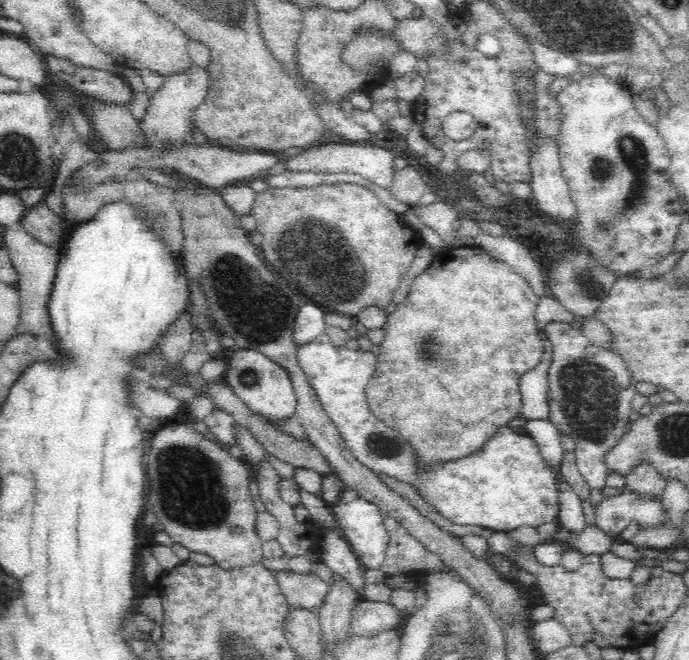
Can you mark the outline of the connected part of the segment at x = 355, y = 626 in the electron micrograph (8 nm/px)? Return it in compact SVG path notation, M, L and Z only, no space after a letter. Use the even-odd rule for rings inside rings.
M364 602L356 604L352 608L352 634L354 636L366 636L372 638L384 630L396 630L402 628L404 620L408 616L400 614L390 602Z

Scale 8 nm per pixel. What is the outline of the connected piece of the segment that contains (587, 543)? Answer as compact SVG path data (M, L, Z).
M558 522L556 532L552 534L550 540L558 542L562 548L580 550L584 556L610 552L610 548L614 546L614 536L606 536L598 526L586 526L580 534L572 534L560 522Z

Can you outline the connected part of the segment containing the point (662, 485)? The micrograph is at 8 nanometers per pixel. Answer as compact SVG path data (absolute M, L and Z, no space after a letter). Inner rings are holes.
M648 462L638 464L638 468L634 468L628 476L626 476L626 488L634 494L640 496L658 496L662 498L664 490L666 490L666 480L656 472L656 468Z

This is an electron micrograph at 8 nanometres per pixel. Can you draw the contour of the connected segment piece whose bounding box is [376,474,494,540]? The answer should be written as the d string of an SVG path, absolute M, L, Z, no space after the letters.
M376 474L376 476L378 476L378 480L384 482L390 490L394 490L394 492L398 492L400 496L408 498L410 504L412 504L422 516L426 516L428 520L432 520L434 524L438 524L442 530L446 530L446 532L450 532L450 534L456 534L456 536L462 536L462 538L468 536L468 534L476 534L476 536L484 536L486 540L488 540L490 534L494 534L492 530L480 528L480 526L458 526L458 524L452 524L452 522L446 520L432 504L428 504L428 502L418 494L418 490L412 488L412 484L404 484L404 482L400 482L400 480L392 478L392 476L386 476L386 474Z

